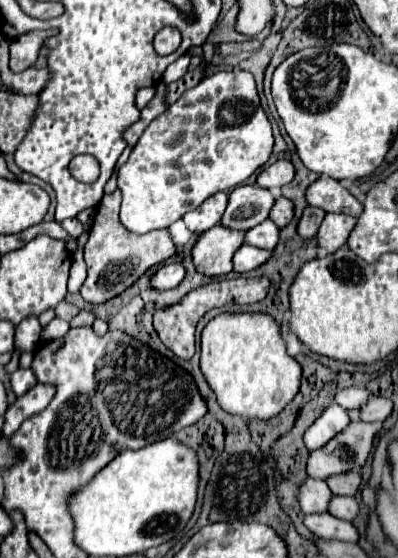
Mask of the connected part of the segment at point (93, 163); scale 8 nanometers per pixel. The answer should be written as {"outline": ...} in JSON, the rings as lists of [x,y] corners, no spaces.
{"outline":[[[78,156],[78,158],[74,158],[69,164],[69,170],[76,180],[86,184],[96,182],[98,174],[100,174],[98,160],[90,158],[90,156]]]}

